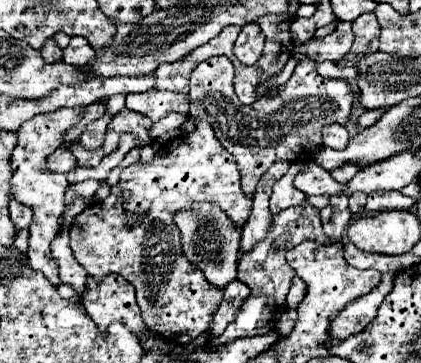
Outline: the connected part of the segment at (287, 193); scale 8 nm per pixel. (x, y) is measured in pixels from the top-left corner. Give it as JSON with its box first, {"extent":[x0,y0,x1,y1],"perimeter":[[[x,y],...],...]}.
{"extent":[271,163,305,215],"perimeter":[[[293,163],[289,175],[285,175],[285,179],[279,179],[273,185],[273,195],[271,195],[271,211],[273,215],[281,213],[283,209],[291,207],[291,205],[299,205],[301,201],[305,201],[305,195],[301,195],[299,191],[295,191],[293,187],[293,175],[305,167],[305,163]]]}

